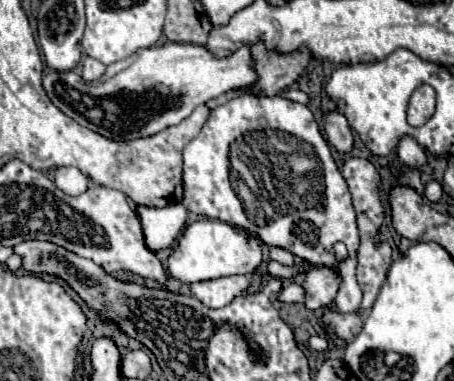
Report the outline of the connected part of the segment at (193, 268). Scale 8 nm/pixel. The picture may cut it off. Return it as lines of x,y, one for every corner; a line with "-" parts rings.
196,220
188,224
178,238
176,250
168,258
168,272
184,284
214,280
232,274
252,274
262,262
260,240
242,228
228,226
218,220

